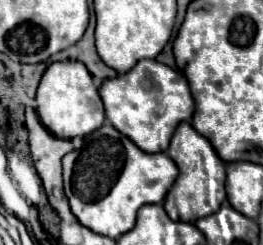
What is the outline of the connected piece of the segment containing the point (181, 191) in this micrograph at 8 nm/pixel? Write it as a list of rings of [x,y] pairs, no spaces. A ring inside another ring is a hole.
[[[189,122],[179,124],[171,138],[171,146],[167,150],[167,156],[173,158],[173,162],[179,168],[179,176],[173,182],[171,190],[165,198],[165,210],[171,220],[181,222],[195,222],[203,216],[209,216],[219,210],[225,194],[225,162],[219,160],[217,152],[211,148],[209,140],[205,136],[199,136],[199,132],[193,130]]]

